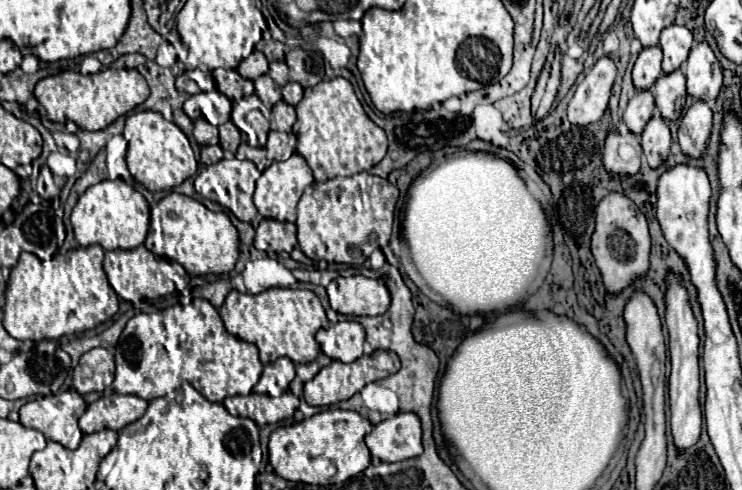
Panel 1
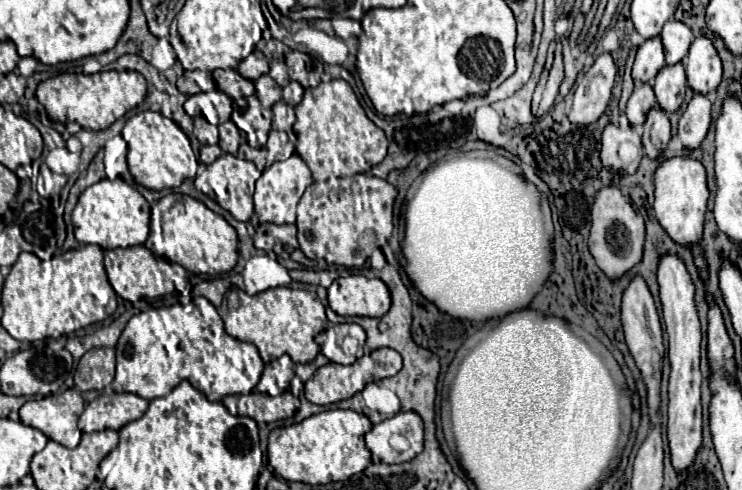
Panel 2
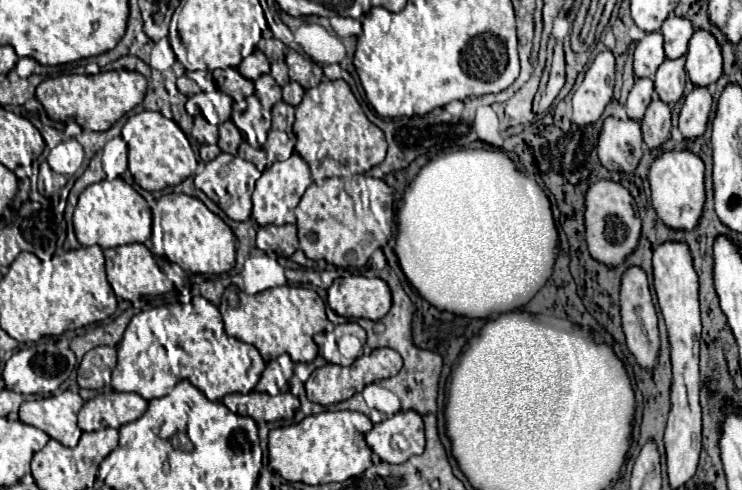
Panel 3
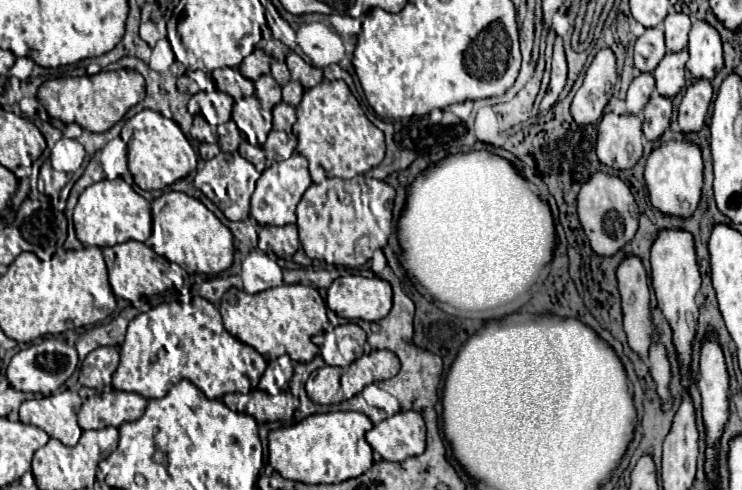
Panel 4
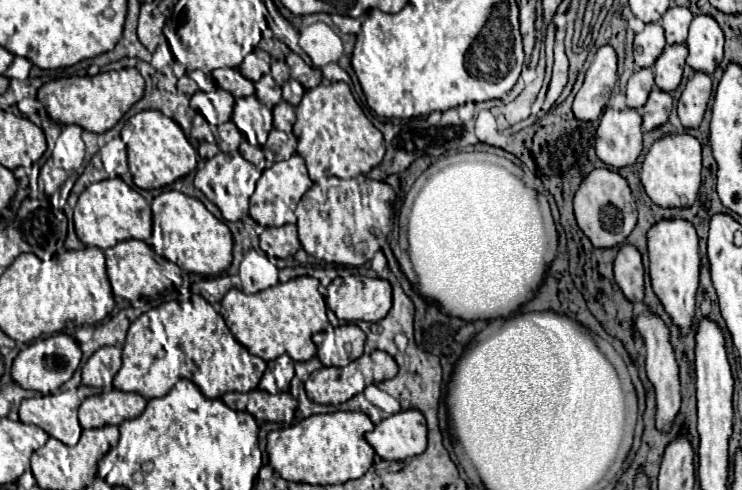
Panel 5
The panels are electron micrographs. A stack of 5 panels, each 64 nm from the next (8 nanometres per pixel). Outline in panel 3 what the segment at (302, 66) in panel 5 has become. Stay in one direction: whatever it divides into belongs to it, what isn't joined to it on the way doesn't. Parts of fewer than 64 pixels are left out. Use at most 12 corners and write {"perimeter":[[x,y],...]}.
{"perimeter":[[290,50],[290,80],[302,88],[320,84],[322,66]]}

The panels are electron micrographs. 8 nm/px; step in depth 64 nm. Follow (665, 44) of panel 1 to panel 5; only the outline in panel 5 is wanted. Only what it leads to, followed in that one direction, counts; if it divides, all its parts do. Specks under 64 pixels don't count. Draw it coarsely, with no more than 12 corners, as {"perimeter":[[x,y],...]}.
{"perimeter":[[672,4],[662,16],[668,44],[684,44],[692,14]]}

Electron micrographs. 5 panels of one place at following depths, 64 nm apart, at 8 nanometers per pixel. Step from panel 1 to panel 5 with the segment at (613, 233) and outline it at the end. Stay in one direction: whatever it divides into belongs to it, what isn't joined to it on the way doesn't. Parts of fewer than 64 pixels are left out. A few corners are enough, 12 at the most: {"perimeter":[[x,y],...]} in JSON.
{"perimeter":[[596,168],[574,196],[594,248],[614,248],[638,218],[628,182]]}

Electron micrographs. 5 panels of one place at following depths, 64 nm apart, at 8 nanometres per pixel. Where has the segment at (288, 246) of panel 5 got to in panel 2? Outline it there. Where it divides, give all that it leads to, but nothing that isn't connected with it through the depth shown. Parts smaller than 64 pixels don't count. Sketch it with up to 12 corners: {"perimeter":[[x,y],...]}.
{"perimeter":[[260,224],[254,246],[292,254],[298,248],[294,224]]}

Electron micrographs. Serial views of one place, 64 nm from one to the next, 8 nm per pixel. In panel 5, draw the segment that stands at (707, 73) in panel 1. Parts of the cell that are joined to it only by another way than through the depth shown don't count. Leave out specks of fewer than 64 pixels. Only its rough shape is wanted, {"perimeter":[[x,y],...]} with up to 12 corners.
{"perimeter":[[694,16],[686,64],[712,74],[724,34],[712,16]]}

